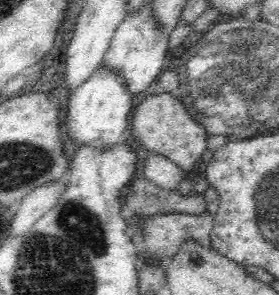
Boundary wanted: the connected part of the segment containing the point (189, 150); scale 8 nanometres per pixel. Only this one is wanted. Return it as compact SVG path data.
M177 93L151 94L134 107L133 139L145 146L149 153L165 155L173 164L187 172L197 160L207 156L206 143L209 138L205 127L193 120L188 108L177 97Z

